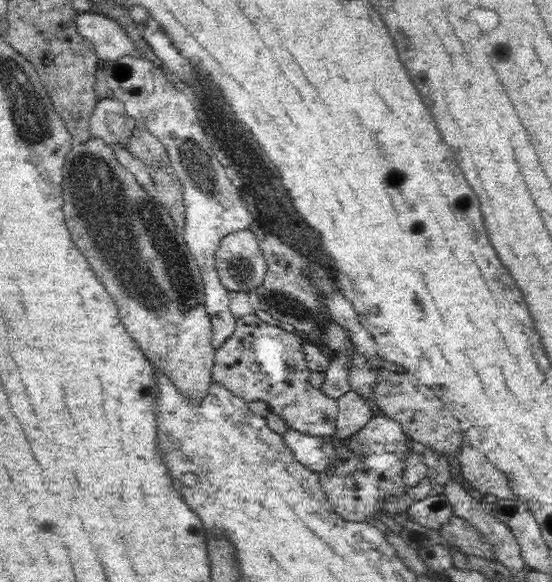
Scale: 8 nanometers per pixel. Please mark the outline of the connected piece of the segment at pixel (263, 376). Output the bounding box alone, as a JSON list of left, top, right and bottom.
[211,314,338,438]

